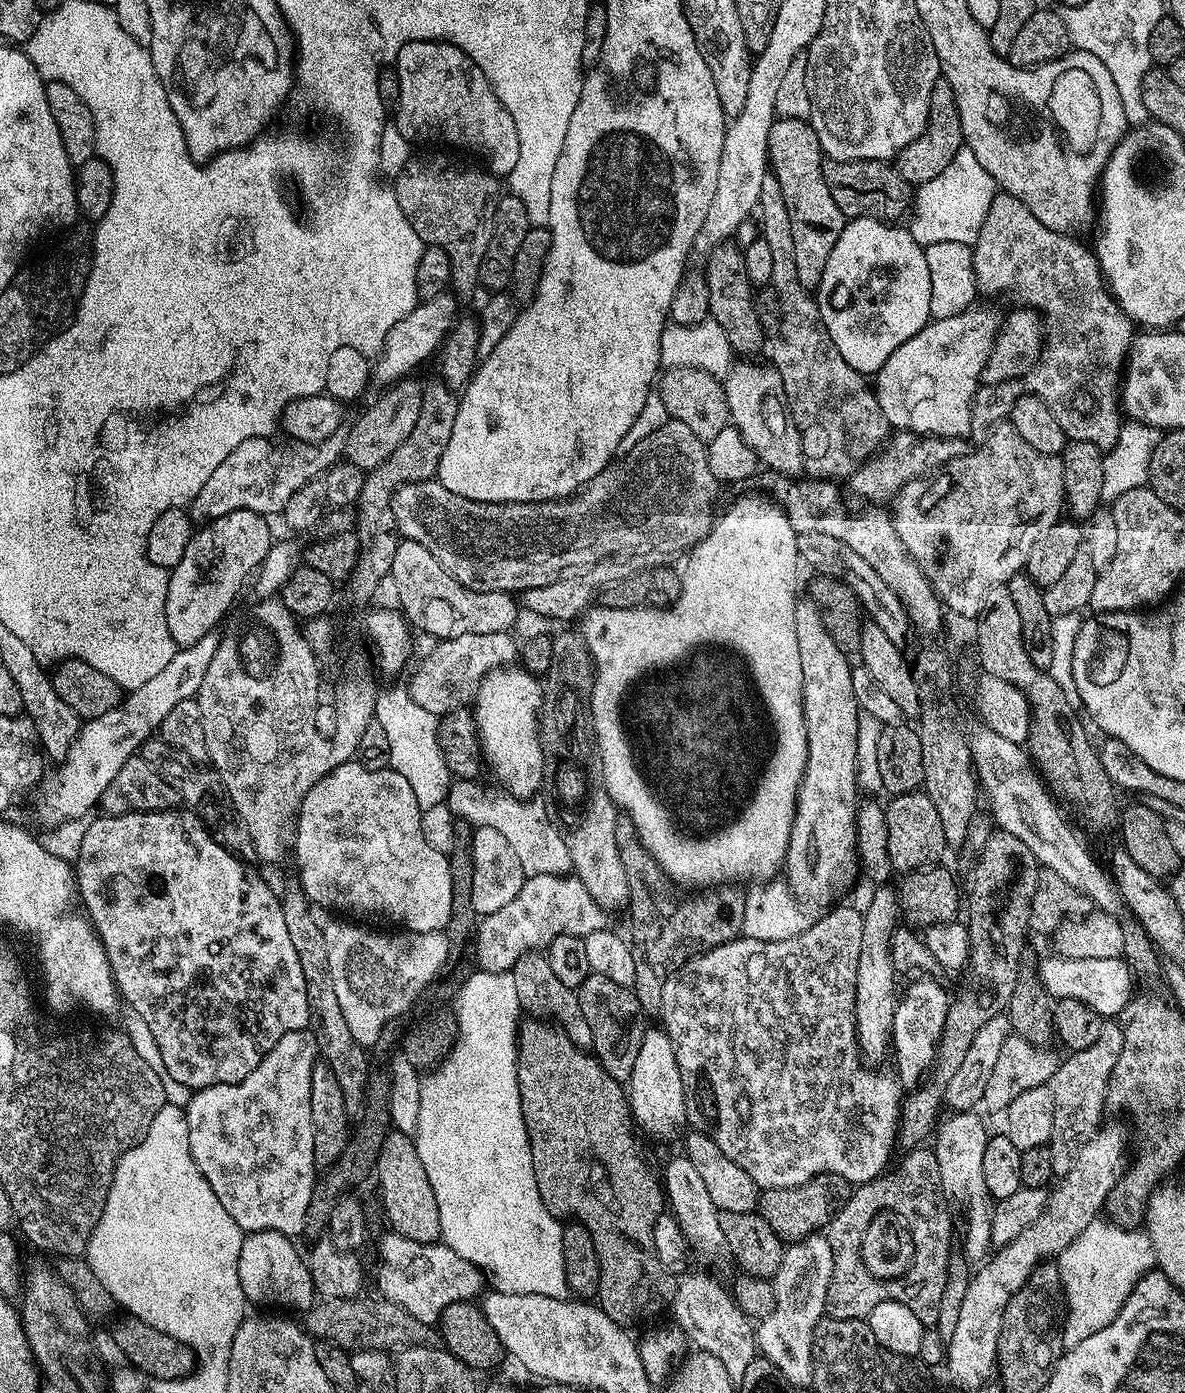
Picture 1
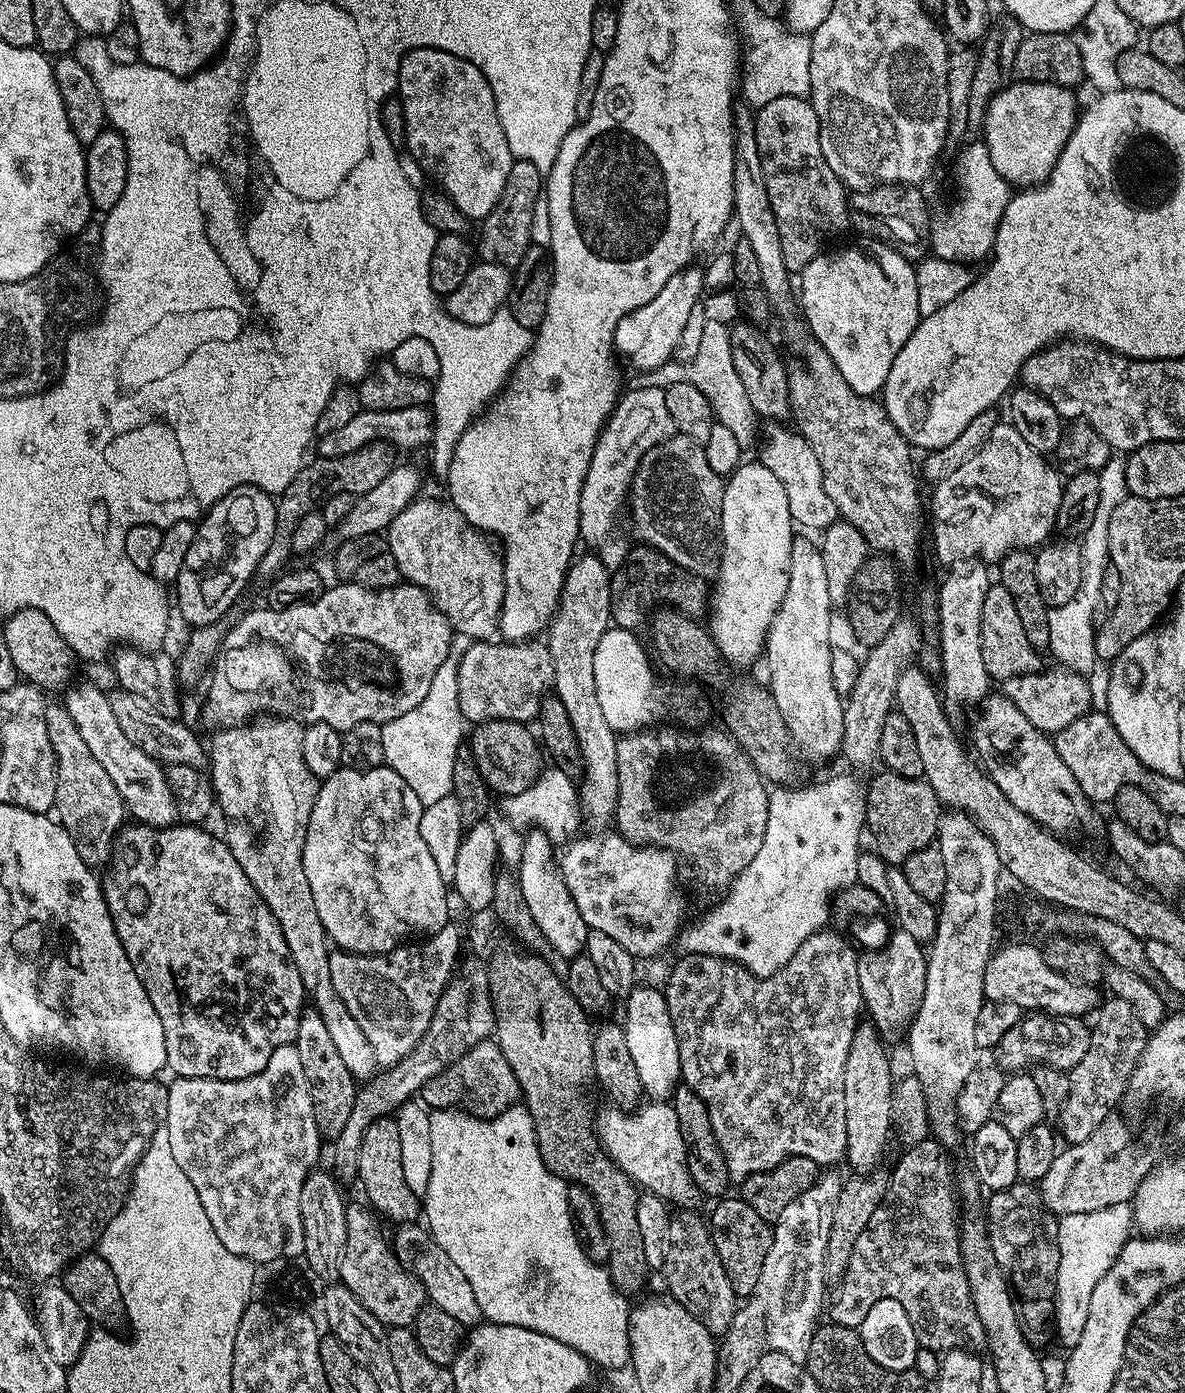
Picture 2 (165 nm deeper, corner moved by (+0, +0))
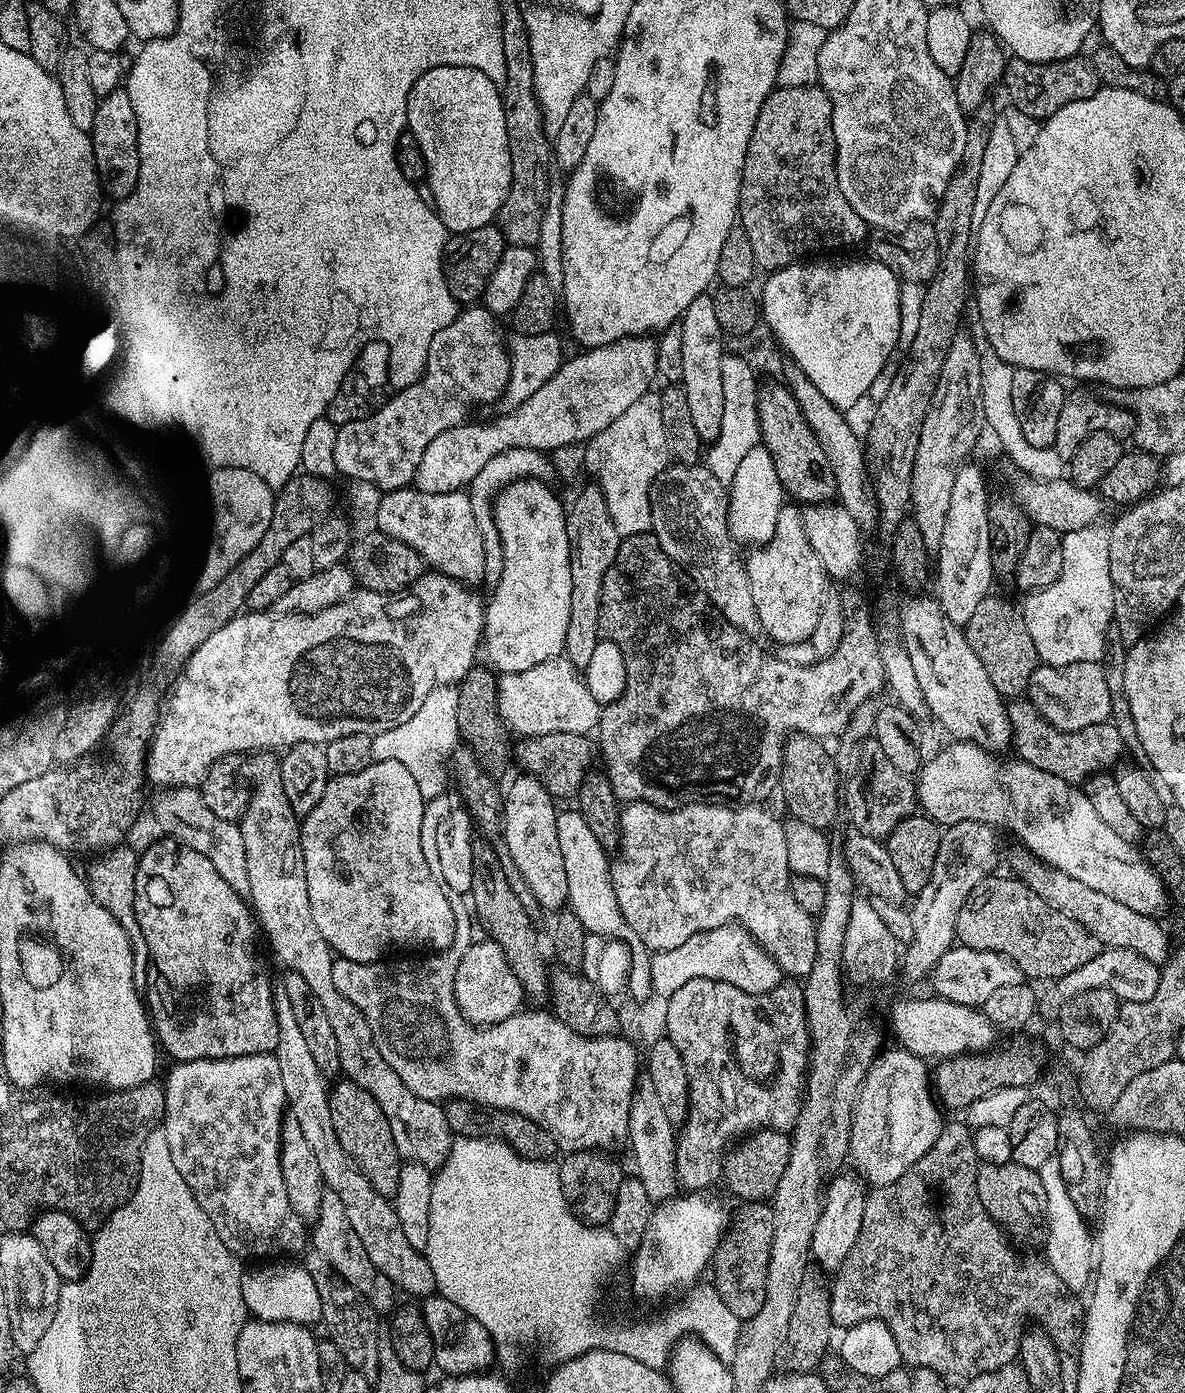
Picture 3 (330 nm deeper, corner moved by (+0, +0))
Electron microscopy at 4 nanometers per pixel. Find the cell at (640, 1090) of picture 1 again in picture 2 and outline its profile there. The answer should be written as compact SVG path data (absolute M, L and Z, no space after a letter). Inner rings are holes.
M642 984L635 985L630 995L625 997L624 1004L626 1012L622 1027L643 1093L654 1100L667 1099L679 1085L681 1064L679 1042L663 991L659 987L656 989Z

